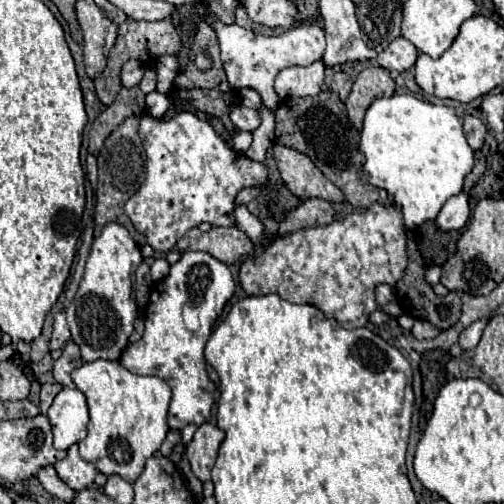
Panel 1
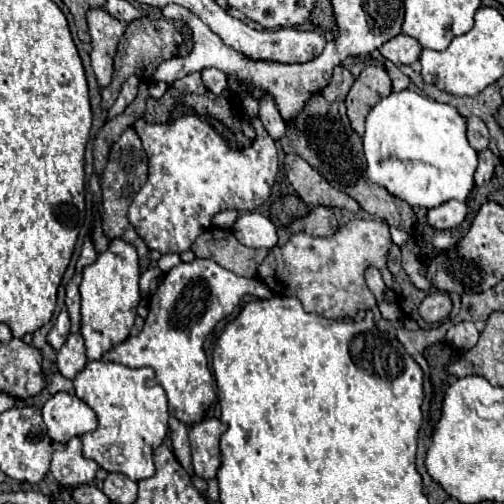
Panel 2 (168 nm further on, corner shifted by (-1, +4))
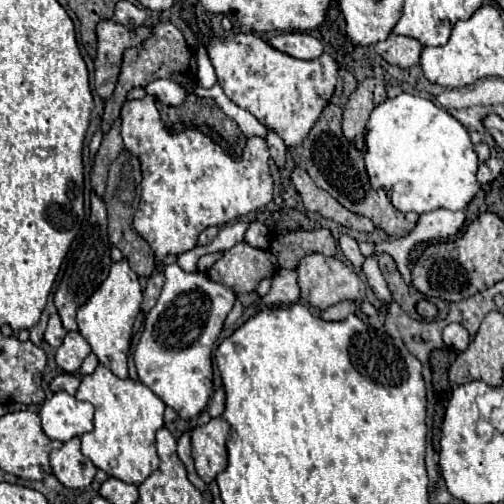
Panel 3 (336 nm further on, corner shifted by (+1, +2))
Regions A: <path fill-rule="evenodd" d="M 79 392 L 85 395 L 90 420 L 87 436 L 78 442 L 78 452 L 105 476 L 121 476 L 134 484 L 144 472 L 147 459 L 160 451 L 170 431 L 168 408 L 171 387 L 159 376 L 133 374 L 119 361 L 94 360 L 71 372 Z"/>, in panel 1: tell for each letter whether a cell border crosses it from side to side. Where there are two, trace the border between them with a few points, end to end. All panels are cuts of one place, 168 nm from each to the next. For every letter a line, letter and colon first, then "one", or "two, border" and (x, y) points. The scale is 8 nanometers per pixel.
A: one

